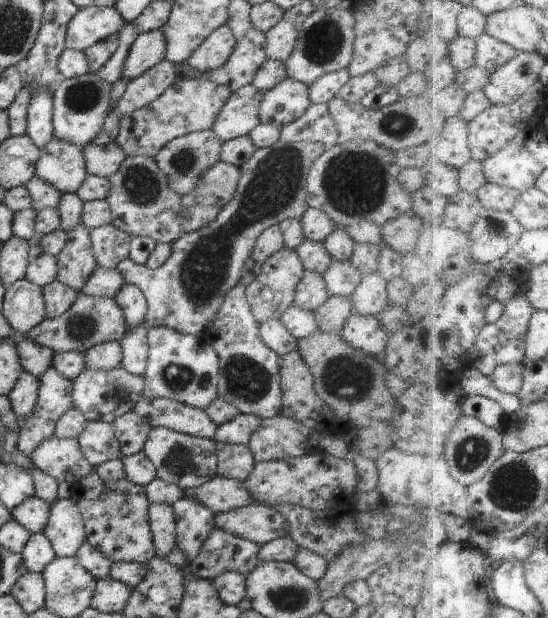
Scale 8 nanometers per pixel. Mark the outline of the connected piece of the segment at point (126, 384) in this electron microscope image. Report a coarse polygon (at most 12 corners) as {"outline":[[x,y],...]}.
{"outline":[[122,366],[86,368],[73,381],[73,407],[112,424],[132,412],[145,381]]}

